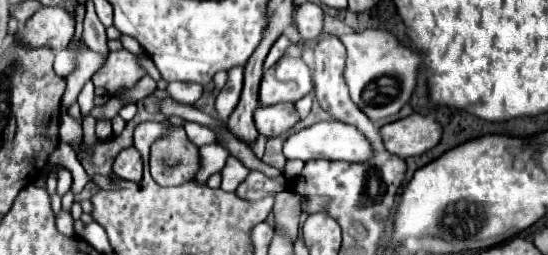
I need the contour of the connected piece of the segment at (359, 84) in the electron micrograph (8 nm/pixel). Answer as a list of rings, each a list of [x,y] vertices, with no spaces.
[[[369,28],[341,36],[341,42],[347,48],[345,80],[351,92],[351,100],[373,122],[397,114],[413,96],[421,58],[413,50],[405,48],[389,30]]]

